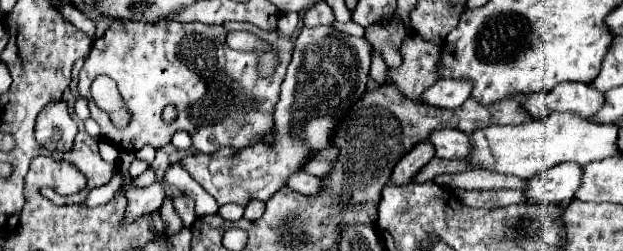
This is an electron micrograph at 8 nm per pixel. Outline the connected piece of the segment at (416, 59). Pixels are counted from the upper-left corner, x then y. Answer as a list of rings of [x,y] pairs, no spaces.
[[[412,27],[406,33],[406,39],[402,39],[400,53],[404,57],[404,63],[398,69],[388,71],[390,85],[398,87],[398,91],[418,101],[420,95],[438,81],[438,59],[440,59],[440,47],[434,43],[426,43]]]

